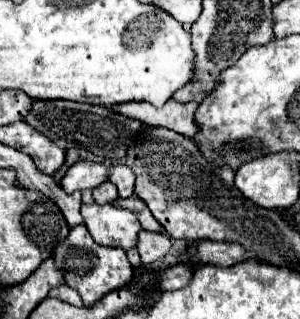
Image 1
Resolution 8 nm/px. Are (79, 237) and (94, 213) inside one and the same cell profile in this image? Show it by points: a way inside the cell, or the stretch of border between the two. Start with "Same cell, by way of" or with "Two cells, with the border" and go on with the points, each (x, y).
Two cells, with the border (84, 225), (86, 225), (88, 232), (90, 232), (92, 238), (94, 238), (94, 240), (98, 244), (109, 247), (120, 247), (121, 249), (127, 251)

